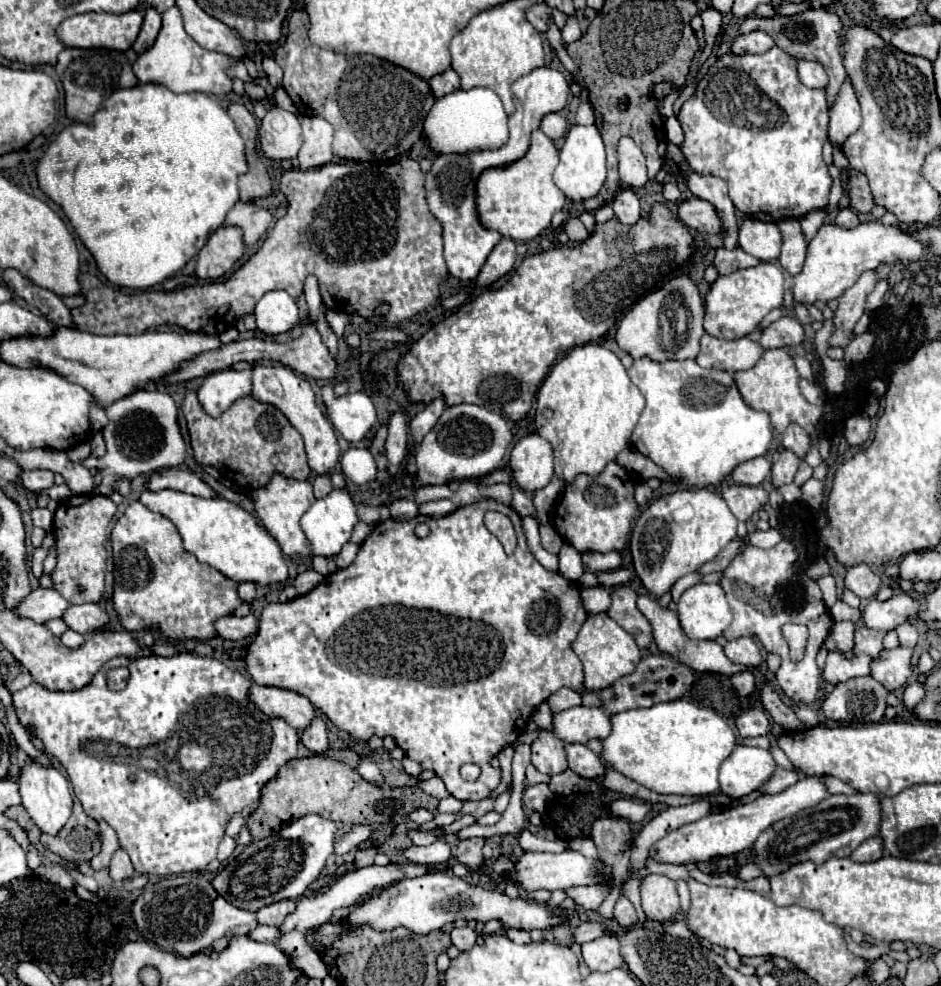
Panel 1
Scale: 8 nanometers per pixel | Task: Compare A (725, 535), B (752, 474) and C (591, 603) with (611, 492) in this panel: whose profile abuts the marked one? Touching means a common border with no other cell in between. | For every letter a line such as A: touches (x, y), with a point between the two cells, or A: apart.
A: touches (630, 530)
B: apart
C: apart

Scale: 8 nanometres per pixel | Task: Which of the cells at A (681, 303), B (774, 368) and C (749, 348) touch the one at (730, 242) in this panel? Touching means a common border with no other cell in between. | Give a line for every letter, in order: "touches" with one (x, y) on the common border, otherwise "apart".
A: apart
B: apart
C: apart

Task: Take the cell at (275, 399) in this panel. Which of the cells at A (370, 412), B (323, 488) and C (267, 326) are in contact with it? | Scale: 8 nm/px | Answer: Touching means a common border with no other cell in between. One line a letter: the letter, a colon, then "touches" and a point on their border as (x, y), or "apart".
A: touches (330, 421)
B: touches (320, 473)
C: apart

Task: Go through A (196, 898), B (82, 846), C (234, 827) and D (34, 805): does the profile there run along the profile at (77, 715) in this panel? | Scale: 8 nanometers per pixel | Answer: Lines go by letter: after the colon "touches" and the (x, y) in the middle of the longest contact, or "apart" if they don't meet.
A: touches (179, 874)
B: touches (85, 810)
C: touches (230, 818)
D: touches (70, 786)

